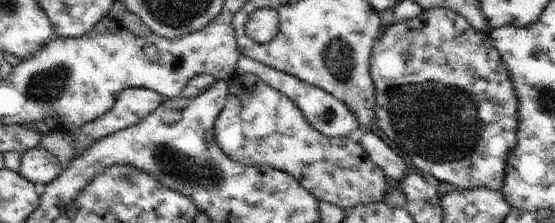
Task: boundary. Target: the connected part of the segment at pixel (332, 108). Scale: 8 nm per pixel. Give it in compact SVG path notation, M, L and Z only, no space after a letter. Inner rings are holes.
M241 54L237 62L236 73L243 74L246 72L254 73L257 77L263 79L267 85L284 93L302 111L305 119L319 131L319 133L332 138L341 136L352 137L352 133L359 129L356 115L353 114L343 102L335 99L328 91L301 81L298 77L289 75L288 73L267 67Z

